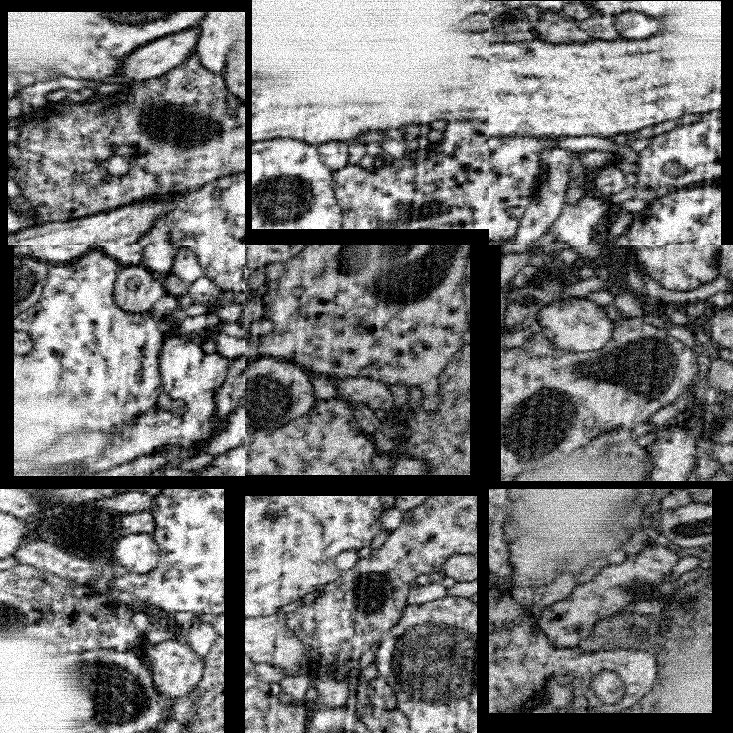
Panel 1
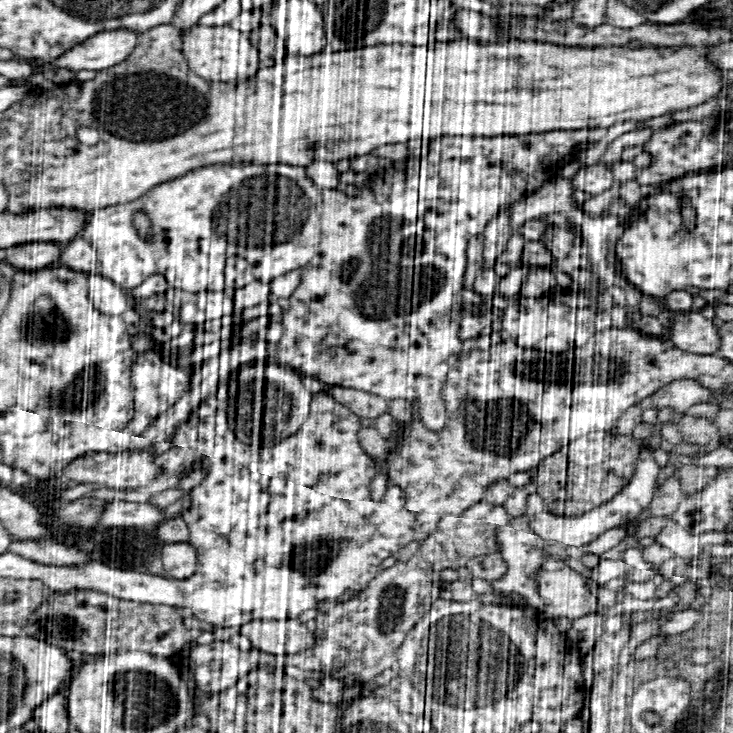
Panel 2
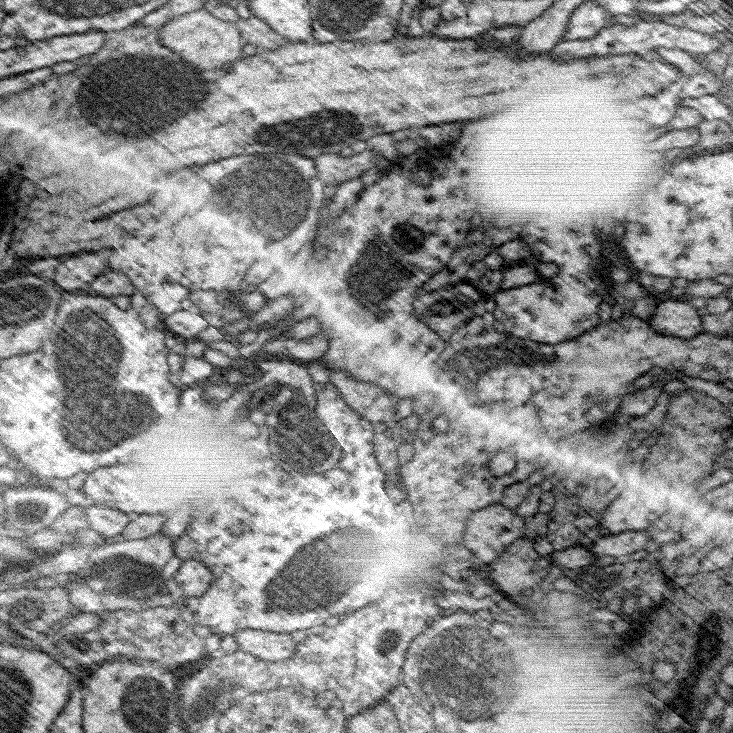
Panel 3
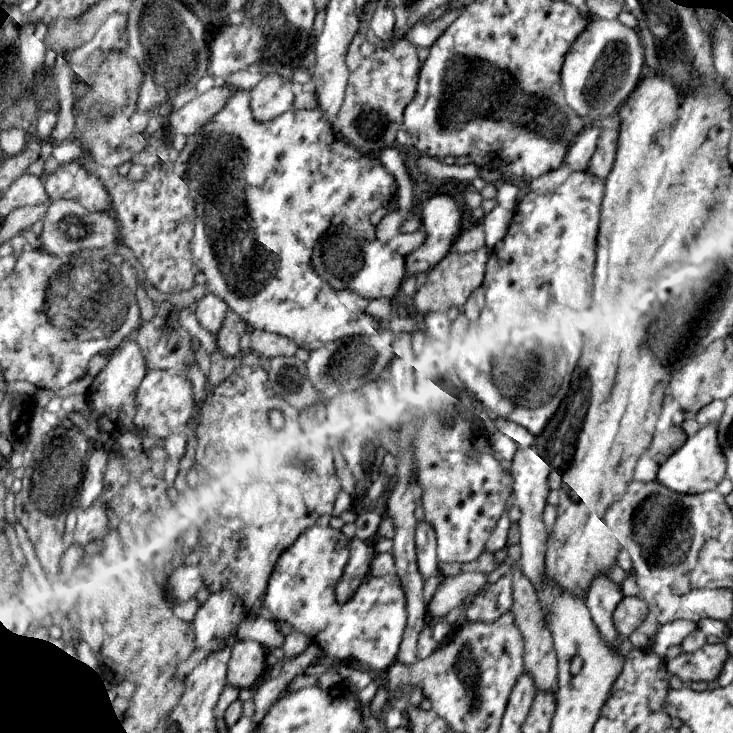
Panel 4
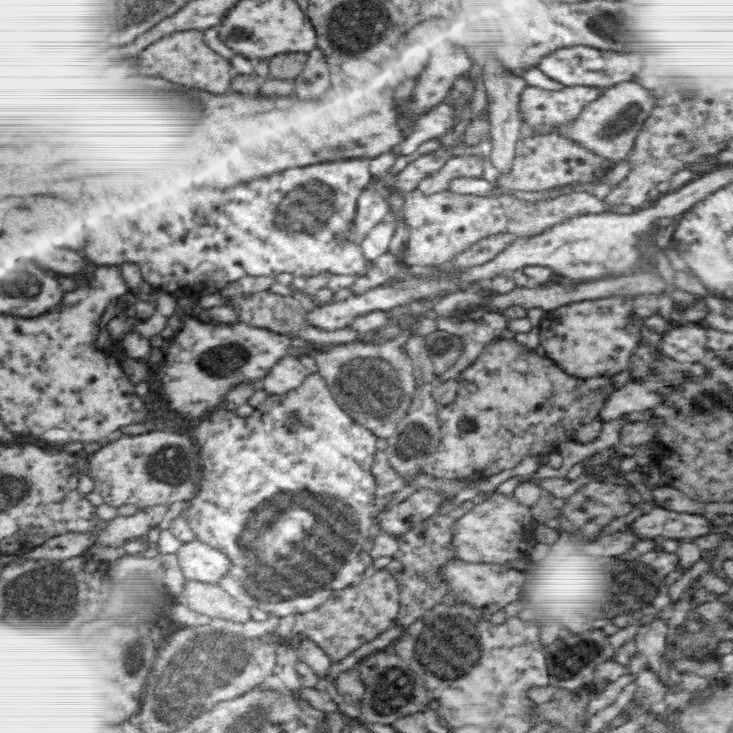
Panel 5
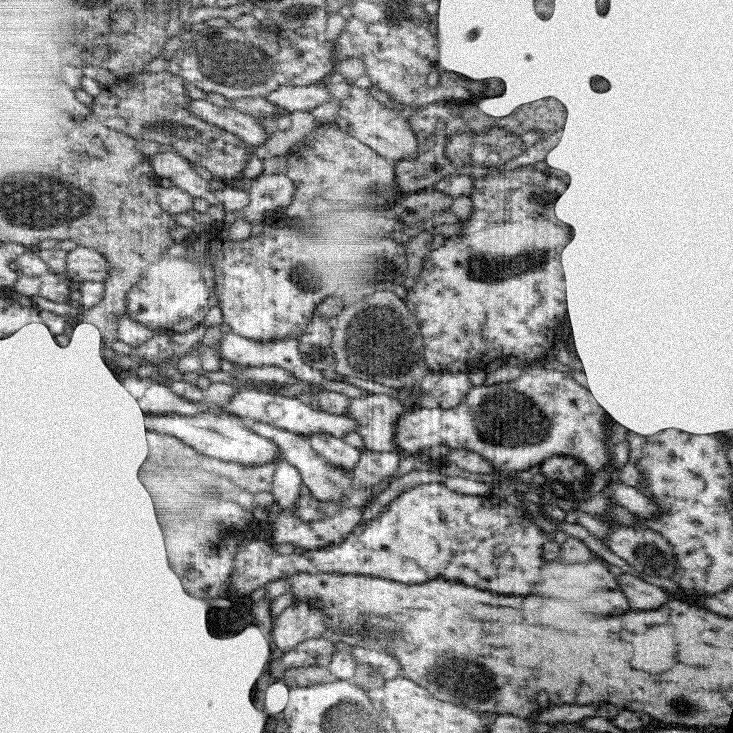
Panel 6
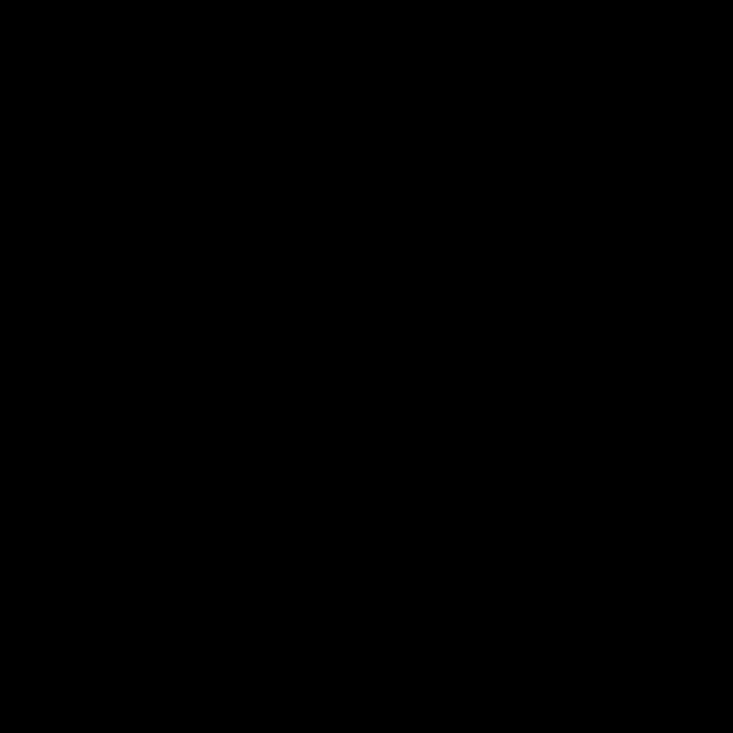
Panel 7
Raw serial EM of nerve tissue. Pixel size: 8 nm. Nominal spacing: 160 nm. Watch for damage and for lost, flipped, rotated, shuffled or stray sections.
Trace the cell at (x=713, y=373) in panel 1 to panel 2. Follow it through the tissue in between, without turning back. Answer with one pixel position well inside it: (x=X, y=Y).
(x=683, y=394)

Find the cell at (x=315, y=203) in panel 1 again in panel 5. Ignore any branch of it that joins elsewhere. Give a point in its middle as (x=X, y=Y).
(x=296, y=222)

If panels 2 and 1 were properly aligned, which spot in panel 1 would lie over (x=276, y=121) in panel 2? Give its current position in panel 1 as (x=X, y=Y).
(x=302, y=110)

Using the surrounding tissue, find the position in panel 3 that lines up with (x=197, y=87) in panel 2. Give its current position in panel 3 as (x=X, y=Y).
(x=191, y=74)

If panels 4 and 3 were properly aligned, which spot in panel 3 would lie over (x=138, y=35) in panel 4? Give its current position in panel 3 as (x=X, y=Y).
(x=217, y=728)

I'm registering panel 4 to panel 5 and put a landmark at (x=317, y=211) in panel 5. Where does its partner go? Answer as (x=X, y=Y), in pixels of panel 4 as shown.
(x=521, y=377)

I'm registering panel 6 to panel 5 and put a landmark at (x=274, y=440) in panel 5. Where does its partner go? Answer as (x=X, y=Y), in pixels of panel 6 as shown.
(x=490, y=332)

